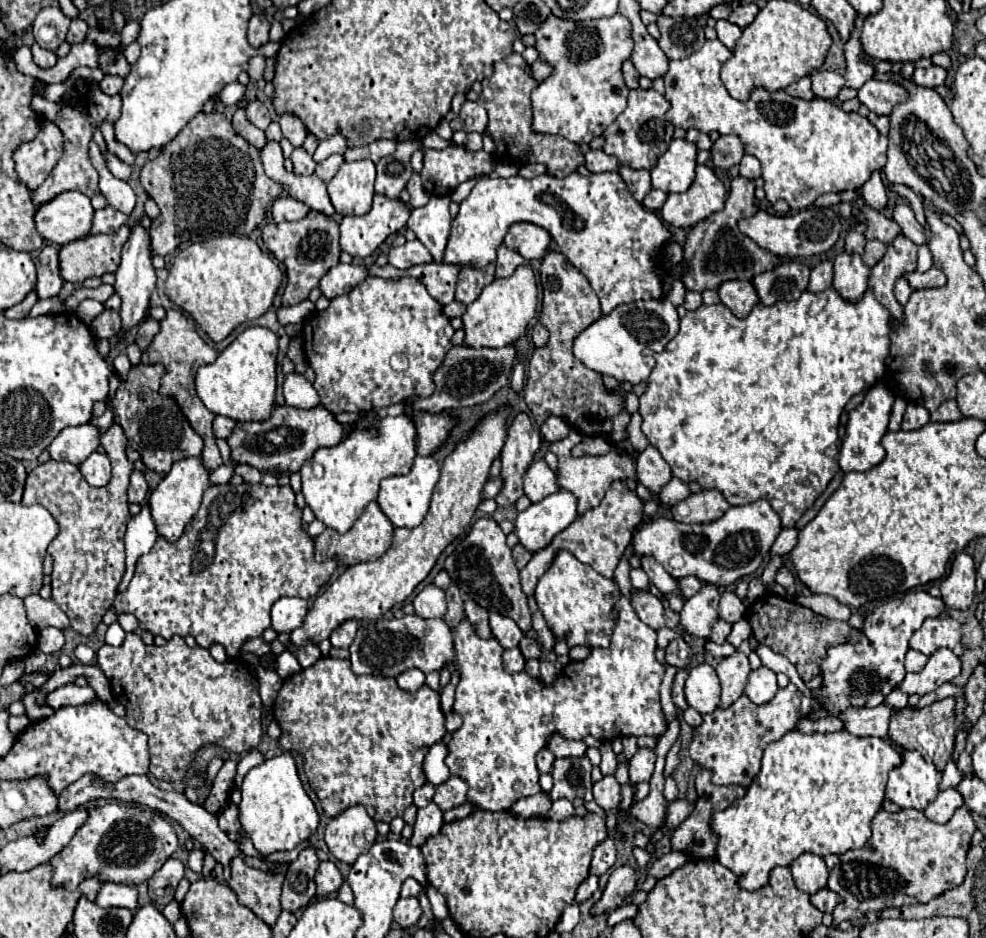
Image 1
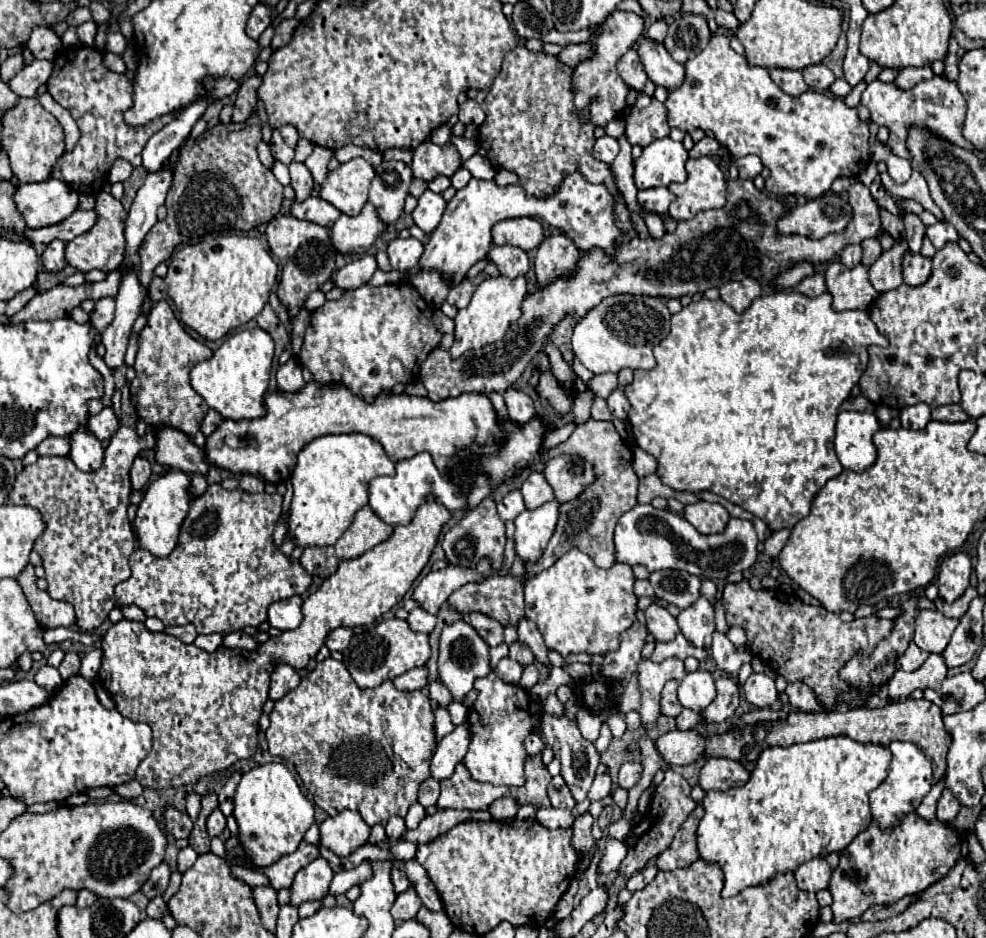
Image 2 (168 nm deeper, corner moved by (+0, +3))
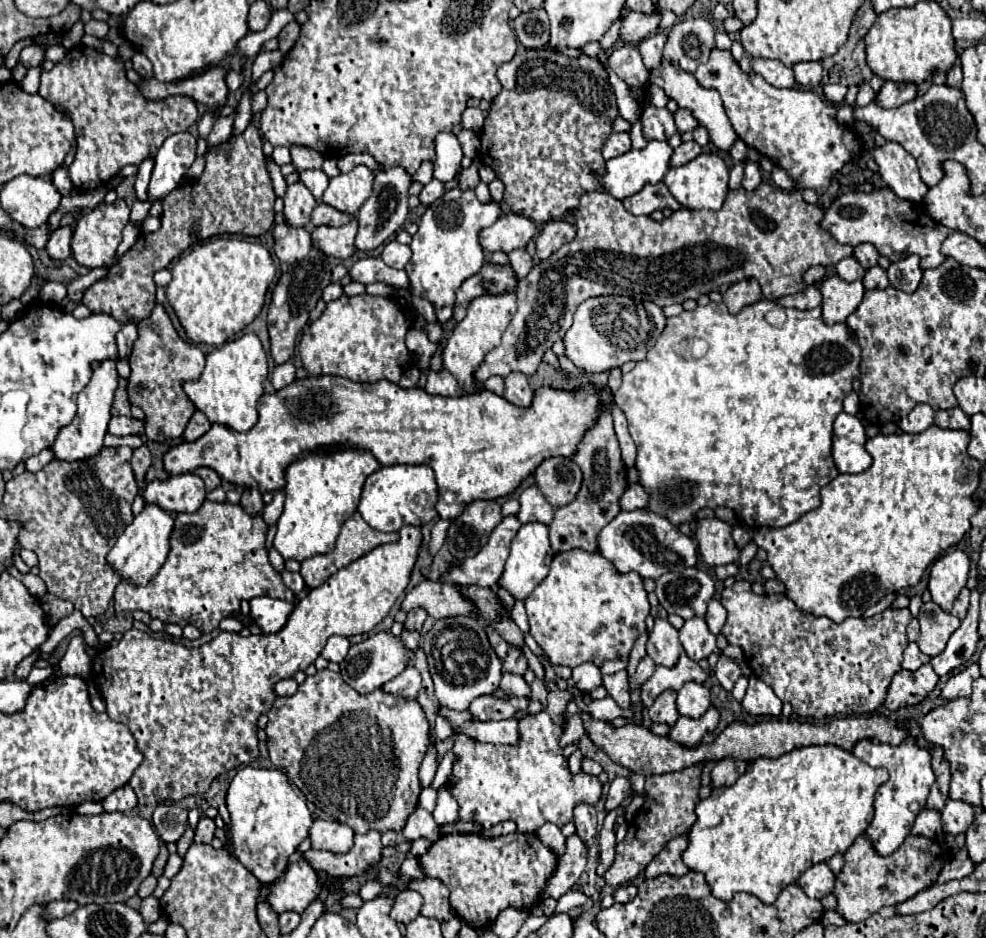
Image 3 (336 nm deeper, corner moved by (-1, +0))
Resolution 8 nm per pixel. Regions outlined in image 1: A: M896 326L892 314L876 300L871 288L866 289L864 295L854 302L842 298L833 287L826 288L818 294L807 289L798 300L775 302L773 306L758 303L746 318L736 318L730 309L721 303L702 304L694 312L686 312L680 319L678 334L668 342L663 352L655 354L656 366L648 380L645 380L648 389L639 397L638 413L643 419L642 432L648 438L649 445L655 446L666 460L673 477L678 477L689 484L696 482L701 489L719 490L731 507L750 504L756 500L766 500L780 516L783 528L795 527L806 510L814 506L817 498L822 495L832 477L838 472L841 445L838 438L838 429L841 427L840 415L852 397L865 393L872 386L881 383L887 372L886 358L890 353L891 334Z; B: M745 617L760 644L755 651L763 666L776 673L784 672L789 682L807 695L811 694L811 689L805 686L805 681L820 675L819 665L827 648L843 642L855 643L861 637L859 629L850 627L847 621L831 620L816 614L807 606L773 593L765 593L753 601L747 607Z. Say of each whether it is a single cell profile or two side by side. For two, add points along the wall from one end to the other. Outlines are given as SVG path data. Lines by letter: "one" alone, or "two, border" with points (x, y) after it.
A: one
B: two, border (760, 644), (765, 644), (781, 653), (795, 667), (797, 673), (804, 681)

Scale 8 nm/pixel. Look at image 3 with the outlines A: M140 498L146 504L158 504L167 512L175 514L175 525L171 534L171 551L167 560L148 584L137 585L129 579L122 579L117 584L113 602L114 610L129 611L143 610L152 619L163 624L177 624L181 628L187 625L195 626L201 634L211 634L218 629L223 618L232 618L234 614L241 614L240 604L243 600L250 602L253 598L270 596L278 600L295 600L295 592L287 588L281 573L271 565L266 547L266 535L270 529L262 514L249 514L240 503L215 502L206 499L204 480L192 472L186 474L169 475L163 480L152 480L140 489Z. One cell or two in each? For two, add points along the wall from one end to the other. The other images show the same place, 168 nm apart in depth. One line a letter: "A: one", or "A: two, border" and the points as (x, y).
A: two, border (206, 499), (195, 511), (180, 511), (176, 515)

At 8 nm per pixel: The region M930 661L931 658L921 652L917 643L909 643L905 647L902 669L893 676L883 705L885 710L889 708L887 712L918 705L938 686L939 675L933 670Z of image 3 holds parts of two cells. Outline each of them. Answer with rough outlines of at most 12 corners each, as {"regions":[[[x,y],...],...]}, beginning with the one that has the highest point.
{"regions":[[[909,643],[902,656],[902,669],[915,670],[930,663],[919,645]],[[930,663],[901,669],[883,708],[918,705],[938,683]]]}

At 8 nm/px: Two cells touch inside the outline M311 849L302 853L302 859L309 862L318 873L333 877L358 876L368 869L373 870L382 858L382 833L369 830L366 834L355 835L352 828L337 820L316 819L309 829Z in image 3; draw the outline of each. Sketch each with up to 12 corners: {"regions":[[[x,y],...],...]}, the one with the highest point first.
{"regions":[[[316,819],[312,848],[345,854],[355,832],[337,820]],[[382,833],[355,835],[345,854],[302,853],[318,873],[358,876],[382,858]]]}

